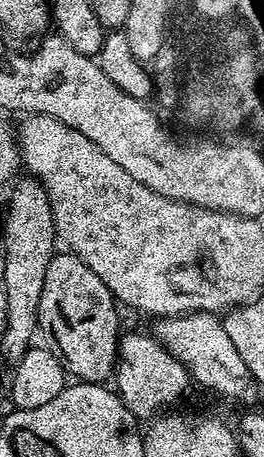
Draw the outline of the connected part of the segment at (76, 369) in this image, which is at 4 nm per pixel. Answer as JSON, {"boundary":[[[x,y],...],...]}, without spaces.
{"boundary":[[[53,254],[46,268],[42,301],[38,301],[38,331],[43,346],[58,357],[73,380],[107,384],[116,369],[116,350],[120,348],[122,338],[120,315],[116,312],[118,304],[94,269],[86,266],[76,255],[60,254]]]}

